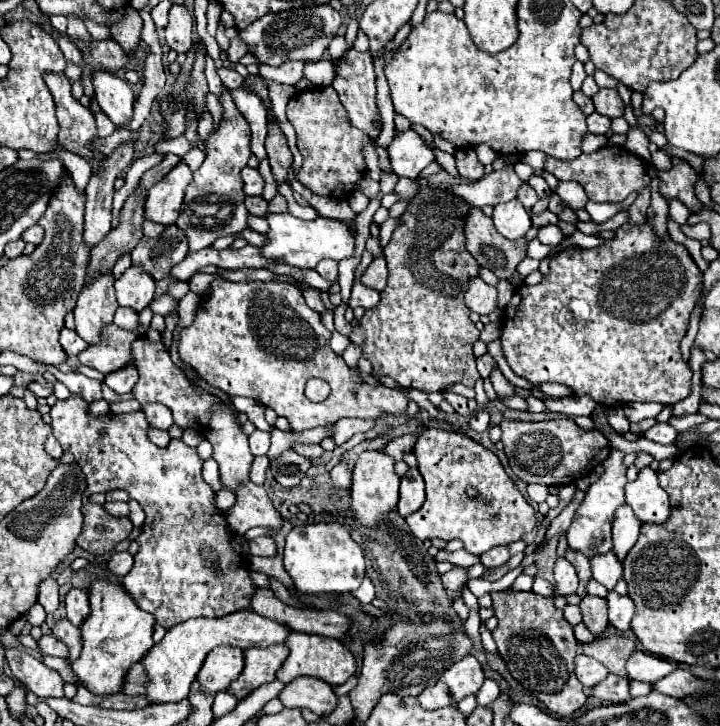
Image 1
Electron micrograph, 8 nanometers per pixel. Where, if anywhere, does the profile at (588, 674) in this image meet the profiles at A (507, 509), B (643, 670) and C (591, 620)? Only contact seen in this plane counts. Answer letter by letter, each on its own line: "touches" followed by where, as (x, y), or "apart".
A: apart
B: apart
C: apart

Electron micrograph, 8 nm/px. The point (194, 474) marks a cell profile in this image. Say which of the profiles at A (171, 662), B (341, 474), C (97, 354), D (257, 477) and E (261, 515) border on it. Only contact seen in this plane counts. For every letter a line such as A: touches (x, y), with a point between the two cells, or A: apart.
A: touches (208, 617)
B: apart
C: apart
D: apart
E: touches (227, 524)

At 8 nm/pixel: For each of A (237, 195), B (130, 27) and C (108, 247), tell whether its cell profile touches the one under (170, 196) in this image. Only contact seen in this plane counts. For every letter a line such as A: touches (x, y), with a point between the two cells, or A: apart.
A: touches (183, 197)
B: apart
C: touches (144, 210)

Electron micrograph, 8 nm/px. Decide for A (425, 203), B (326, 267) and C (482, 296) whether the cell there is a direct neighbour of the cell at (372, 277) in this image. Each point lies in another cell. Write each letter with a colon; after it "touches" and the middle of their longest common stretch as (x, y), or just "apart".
A: touches (387, 274)
B: apart
C: apart

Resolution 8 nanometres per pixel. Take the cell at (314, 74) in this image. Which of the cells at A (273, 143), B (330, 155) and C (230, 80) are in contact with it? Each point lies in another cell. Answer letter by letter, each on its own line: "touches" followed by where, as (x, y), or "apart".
A: apart
B: touches (322, 85)
C: apart

